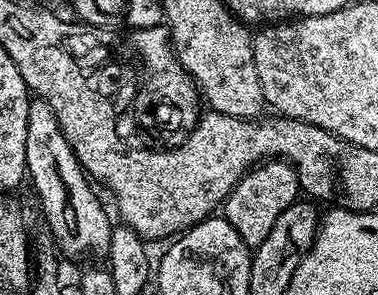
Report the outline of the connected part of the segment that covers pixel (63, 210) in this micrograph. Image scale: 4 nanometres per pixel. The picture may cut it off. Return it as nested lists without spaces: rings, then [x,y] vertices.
[[[37,97],[29,101],[26,112],[24,169],[27,181],[32,181],[32,186],[36,189],[36,198],[40,201],[39,213],[50,228],[61,255],[65,259],[80,258],[83,254],[107,255],[113,219],[108,219],[99,196],[92,191],[93,183],[80,167],[66,136],[62,136],[62,128],[58,124],[58,116],[54,116],[54,108],[50,108],[46,100]]]

